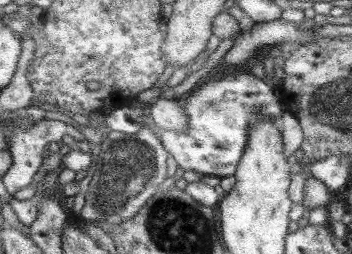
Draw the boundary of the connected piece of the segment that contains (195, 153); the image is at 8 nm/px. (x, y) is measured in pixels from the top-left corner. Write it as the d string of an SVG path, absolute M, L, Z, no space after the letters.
M219 67L184 97L182 105L189 115L190 127L186 131L161 131L165 148L184 170L219 178L237 174L252 122L270 118L281 124L286 112L282 111L280 99L274 94L274 86L266 85L250 72L220 71Z

